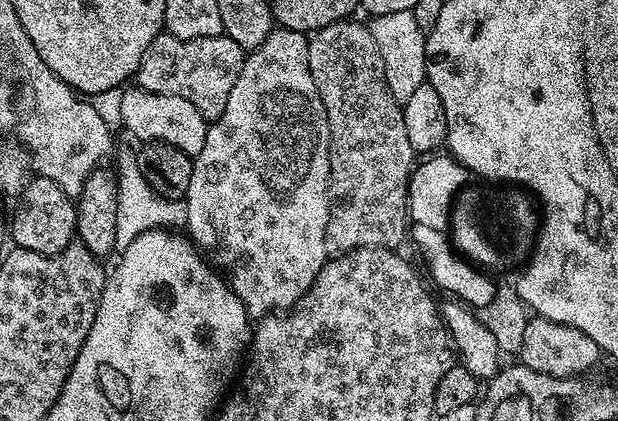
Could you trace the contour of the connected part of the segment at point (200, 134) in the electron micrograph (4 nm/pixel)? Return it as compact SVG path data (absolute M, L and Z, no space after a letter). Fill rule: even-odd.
M139 86L128 87L119 93L120 120L130 135L137 136L137 141L169 144L193 158L200 153L202 146L206 146L209 121L189 100L170 94L158 94Z

